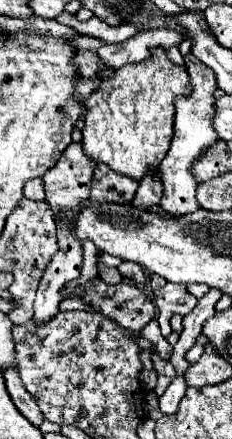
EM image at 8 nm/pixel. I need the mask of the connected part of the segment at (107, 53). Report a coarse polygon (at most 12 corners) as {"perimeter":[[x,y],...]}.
{"perimeter":[[173,28],[139,30],[97,56],[109,68],[151,58],[153,48],[173,48],[185,36]]}

